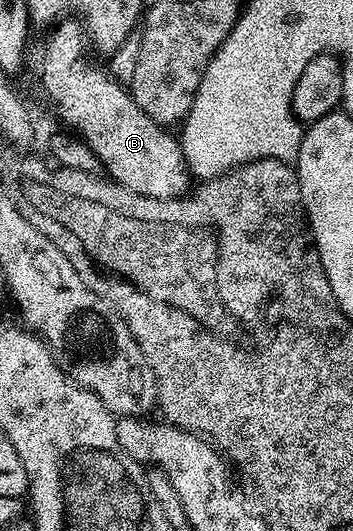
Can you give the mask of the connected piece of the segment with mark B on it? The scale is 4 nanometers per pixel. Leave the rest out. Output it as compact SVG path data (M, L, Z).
M53 28L40 55L40 87L56 103L56 111L65 123L96 154L97 164L105 167L107 178L139 195L159 199L177 199L190 190L188 163L179 138L171 130L155 123L132 100L129 88L112 78L103 66L90 63L80 54L86 41L76 29Z

